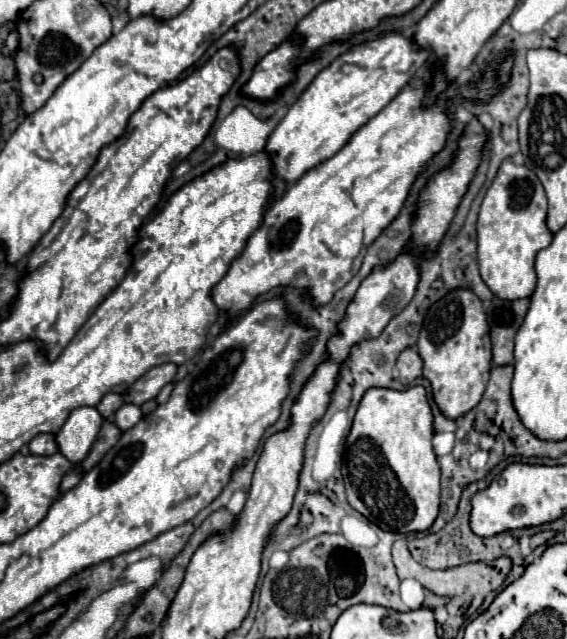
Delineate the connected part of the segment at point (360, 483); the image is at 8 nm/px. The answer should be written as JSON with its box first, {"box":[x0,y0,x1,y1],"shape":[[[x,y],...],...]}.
{"box":[342,386,440,534],"shape":[[[412,386],[404,392],[380,388],[368,390],[356,410],[342,458],[342,476],[348,504],[386,532],[408,534],[428,530],[440,510],[440,466],[432,450],[432,436],[432,410],[422,386]]]}

